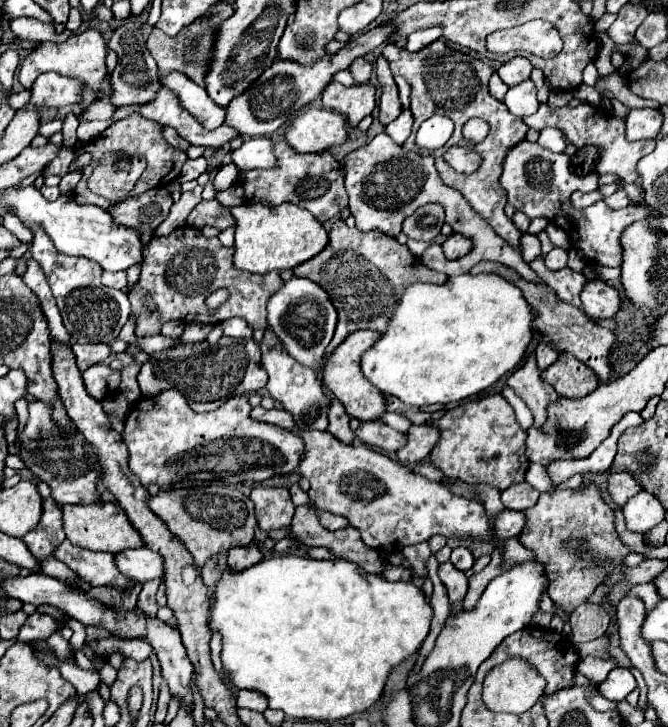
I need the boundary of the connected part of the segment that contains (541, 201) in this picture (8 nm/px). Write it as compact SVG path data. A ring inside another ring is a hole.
M528 140L514 146L510 150L510 156L506 156L504 172L500 176L500 184L508 192L508 202L514 208L522 210L530 220L546 218L548 222L558 224L560 228L566 230L572 244L578 250L582 250L582 254L584 254L584 258L588 258L588 262L598 262L602 266L620 266L622 264L622 244L620 244L622 232L630 224L634 224L638 220L644 220L648 216L648 212L642 206L636 208L634 204L619 210L606 208L608 212L614 212L610 216L606 214L606 222L604 222L604 216L602 216L600 226L606 226L606 228L600 228L600 230L590 228L588 230L588 214L584 218L584 210L580 214L578 210L574 210L568 204L570 204L572 192L576 192L576 190L592 192L594 188L598 188L598 174L576 176L570 170L570 156L554 154L554 152L542 148L540 144L534 144L534 142L528 142Z

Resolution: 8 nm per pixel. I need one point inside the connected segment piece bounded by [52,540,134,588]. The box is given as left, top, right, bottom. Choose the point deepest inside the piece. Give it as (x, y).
(97, 568)

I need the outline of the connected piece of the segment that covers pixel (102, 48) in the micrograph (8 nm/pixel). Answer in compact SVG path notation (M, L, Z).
M88 28L86 32L82 34L72 34L66 42L62 44L52 44L52 42L44 42L40 44L36 50L32 50L20 64L20 72L18 72L18 80L20 84L30 90L34 80L38 78L38 74L42 72L58 72L58 74L64 74L64 76L78 76L86 82L86 92L84 92L84 98L80 102L82 108L86 108L88 104L96 102L98 98L102 96L110 96L110 80L106 78L106 42L102 38L100 32Z

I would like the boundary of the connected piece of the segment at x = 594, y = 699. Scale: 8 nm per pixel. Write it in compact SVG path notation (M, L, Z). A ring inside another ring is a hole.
M596 690L590 692L590 702L592 702L592 706L594 706L596 710L616 710L616 708L618 708L618 702L606 700L606 698L600 696Z

